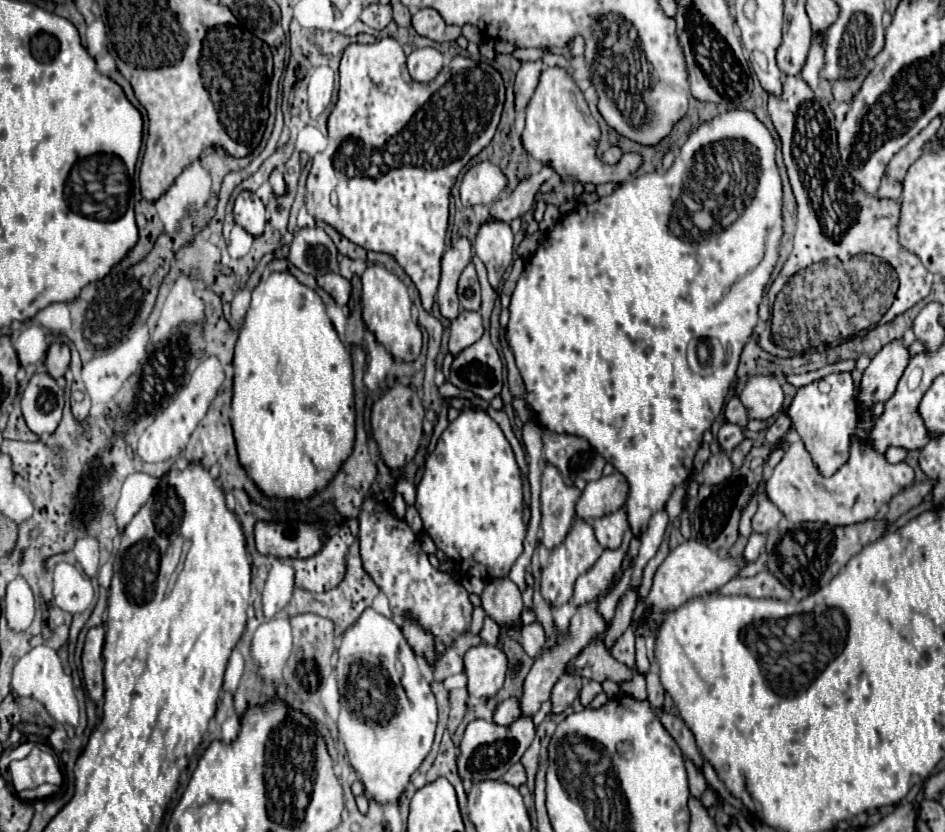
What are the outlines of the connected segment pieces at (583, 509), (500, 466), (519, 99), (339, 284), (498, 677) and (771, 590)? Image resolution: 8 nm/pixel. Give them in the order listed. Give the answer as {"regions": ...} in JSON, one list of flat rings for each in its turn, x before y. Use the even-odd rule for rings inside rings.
{"regions":[[[620,472,588,482,576,504,576,516,584,520,594,520,596,516,616,512,626,504,628,492,630,486]],[[462,410,460,416,442,432,434,452,426,458,426,470,418,484,418,498,414,506,434,544,440,546,442,552,468,576,494,578,510,572,522,554,522,542,526,536,526,524,522,520,522,478,510,442,484,410]],[[536,60,536,62,522,62,518,74,516,74,516,86,514,86,514,92,516,92,516,110,522,110,536,84,538,84,538,78,540,78,540,72,542,72,542,60]],[[324,274,318,276,318,286,324,288,340,306,348,304,350,300,350,282,340,274]],[[480,644,466,652,464,670,468,676,468,692,476,698,494,696,506,678,508,658,498,646]],[[762,570,752,578,730,580,720,592,722,594,752,596,752,598,778,598,778,600,792,598,792,592,770,570]]]}

